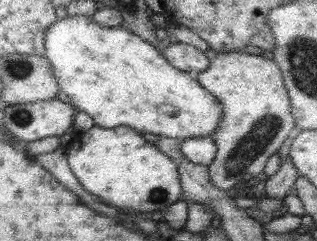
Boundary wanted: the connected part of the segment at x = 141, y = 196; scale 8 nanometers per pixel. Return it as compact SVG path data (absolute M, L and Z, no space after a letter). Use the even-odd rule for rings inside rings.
M94 124L87 131L77 132L67 146L66 155L69 167L82 187L108 205L153 213L182 199L176 163L154 143L146 142L141 132L127 126L110 129Z

